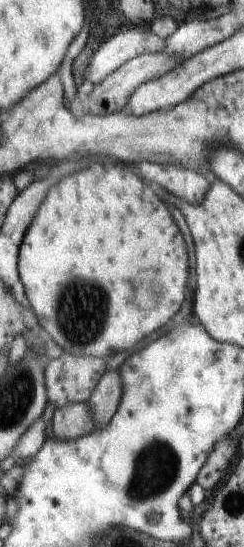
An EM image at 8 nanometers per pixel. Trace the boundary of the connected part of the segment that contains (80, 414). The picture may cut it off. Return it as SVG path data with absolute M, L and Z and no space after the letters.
M87 402L65 404L54 411L51 421L53 434L63 441L75 441L94 430Z

